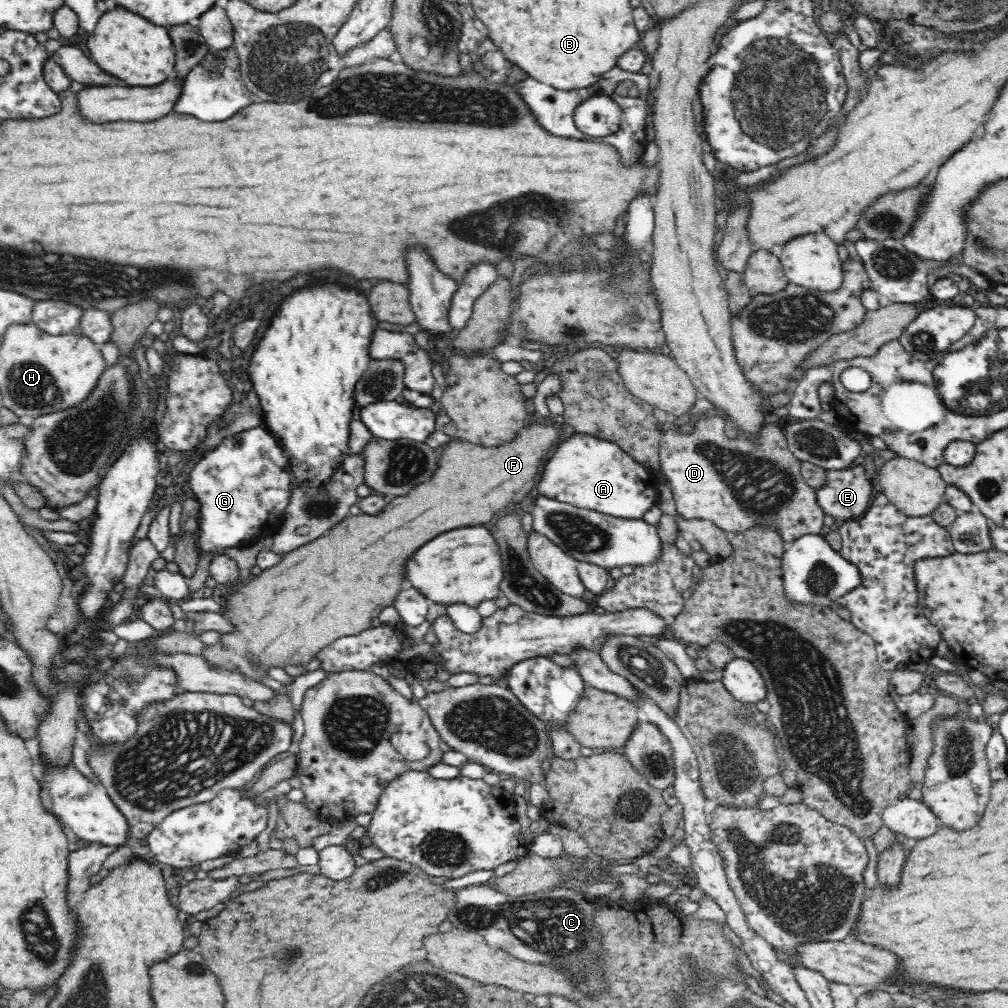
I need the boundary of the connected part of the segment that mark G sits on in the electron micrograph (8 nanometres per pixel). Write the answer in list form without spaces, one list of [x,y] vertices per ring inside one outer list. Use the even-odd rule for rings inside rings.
[[[266,426],[251,428],[225,438],[214,450],[202,456],[190,472],[190,486],[201,504],[198,542],[200,557],[206,552],[238,547],[245,540],[268,538],[270,524],[284,514],[289,503],[292,482],[290,459]]]

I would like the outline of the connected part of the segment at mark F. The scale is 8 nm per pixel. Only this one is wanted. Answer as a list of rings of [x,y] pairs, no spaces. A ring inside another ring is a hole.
[[[554,420],[551,424],[537,421],[530,423],[520,432],[516,432],[510,442],[496,447],[485,447],[461,438],[452,438],[444,445],[438,459],[438,468],[426,484],[416,484],[408,494],[387,499],[384,508],[375,515],[350,514],[332,528],[330,534],[286,553],[282,564],[264,569],[262,574],[245,586],[237,587],[236,594],[232,594],[224,606],[227,612],[225,617],[235,624],[235,631],[222,634],[218,644],[206,645],[201,653],[203,658],[213,666],[261,679],[271,667],[305,665],[335,640],[357,635],[370,628],[372,618],[378,617],[388,606],[394,606],[398,594],[407,585],[406,562],[414,558],[422,544],[442,532],[448,532],[450,528],[462,528],[466,524],[486,524],[498,512],[506,510],[508,504],[522,502],[532,492],[546,454],[550,454],[550,450],[565,441],[571,433],[570,429],[564,430]],[[250,654],[258,661],[258,666],[249,662],[246,656]]]

